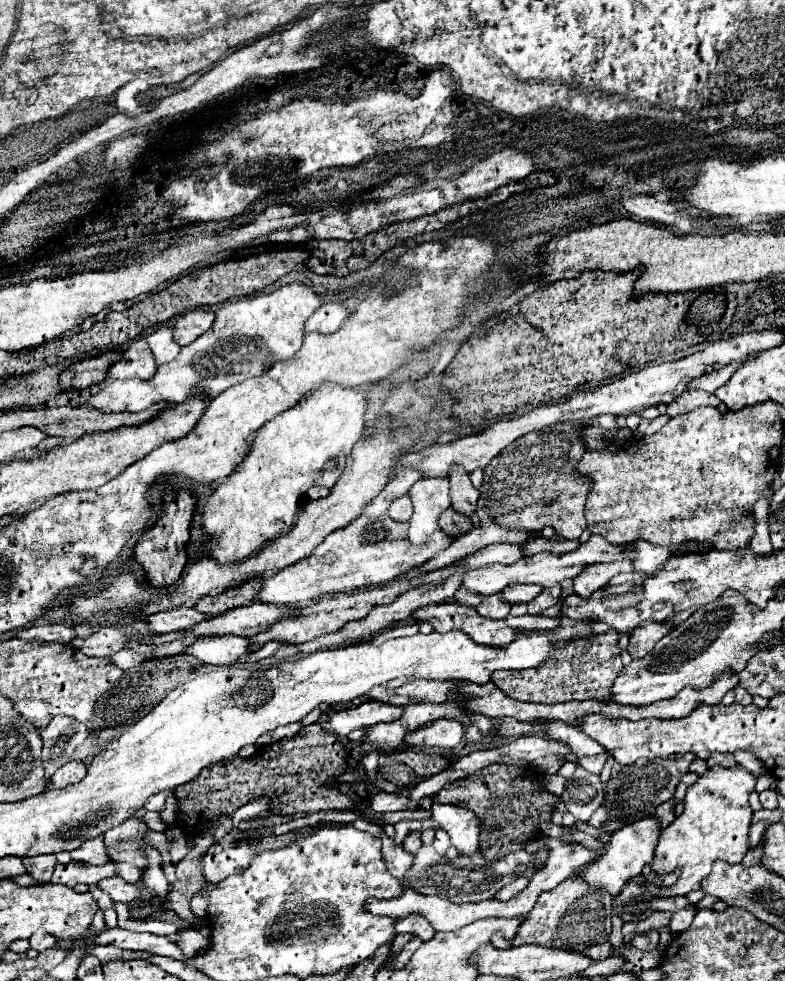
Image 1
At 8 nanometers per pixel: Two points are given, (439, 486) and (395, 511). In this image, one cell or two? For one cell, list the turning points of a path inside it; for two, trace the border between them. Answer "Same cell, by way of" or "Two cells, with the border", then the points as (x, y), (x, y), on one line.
Two cells, with the border (407, 495), (410, 497), (413, 506), (413, 514), (412, 516), (410, 516), (410, 519), (407, 522)

